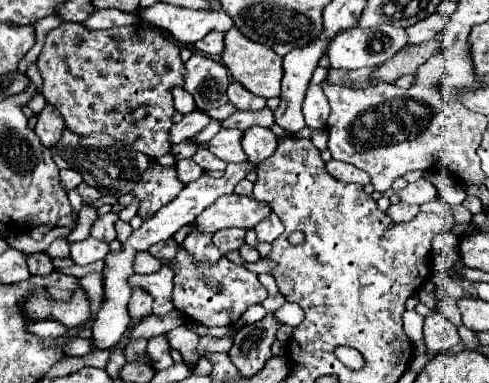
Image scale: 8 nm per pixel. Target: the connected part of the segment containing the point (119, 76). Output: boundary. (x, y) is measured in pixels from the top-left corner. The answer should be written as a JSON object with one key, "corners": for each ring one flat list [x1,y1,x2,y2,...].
{"corners":[[66,22,46,36,46,44,36,64,44,80,42,96,62,114,70,132,78,136,104,132,150,158,160,158,170,152,170,128,176,112,172,88,184,86,186,64,180,58,180,46,168,34,154,30,148,24,90,30,80,22]]}

